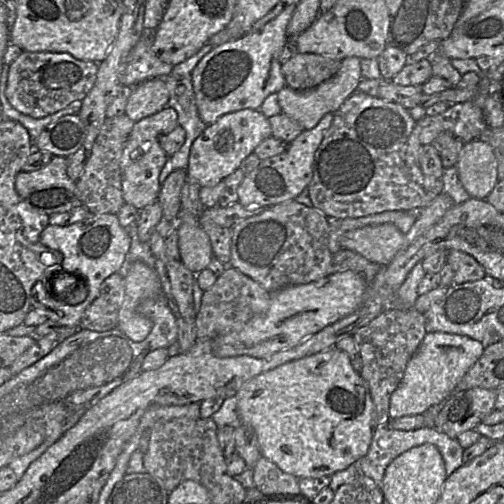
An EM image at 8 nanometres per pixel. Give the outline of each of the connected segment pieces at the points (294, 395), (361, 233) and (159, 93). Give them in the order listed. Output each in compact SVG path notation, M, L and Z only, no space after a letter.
M337 349L328 350L283 364L273 370L257 375L245 382L236 393L237 411L242 423L255 436L262 457L276 464L282 471L297 478L320 478L332 476L334 473L342 471L354 462L363 458L371 445L374 427L372 425L373 401L366 381L353 368L350 357L347 353Z
M393 223L365 226L345 232L341 239L342 249L348 249L381 265L388 265L406 247L405 234Z
M165 78L147 80L131 88L124 113L137 122L165 108L169 99L170 89Z

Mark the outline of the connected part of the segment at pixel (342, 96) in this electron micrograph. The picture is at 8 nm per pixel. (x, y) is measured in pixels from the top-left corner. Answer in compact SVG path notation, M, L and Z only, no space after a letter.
M349 57L342 60L339 71L330 79L322 82L318 86L298 91L285 86L277 92L277 100L281 107L281 113L296 120L304 130L314 128L319 121L328 113L334 113L341 105L358 89L362 80L361 59Z

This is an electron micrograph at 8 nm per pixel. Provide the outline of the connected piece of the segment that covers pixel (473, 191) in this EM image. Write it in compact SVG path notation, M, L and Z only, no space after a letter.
M479 139L464 144L456 167L464 189L473 198L486 199L499 181L494 151Z

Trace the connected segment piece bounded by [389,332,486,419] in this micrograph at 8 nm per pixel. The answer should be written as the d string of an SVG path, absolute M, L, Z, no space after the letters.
M427 332L419 348L407 363L398 387L391 395L390 419L423 414L431 406L444 401L479 359L485 347L482 342L467 336L444 332Z

